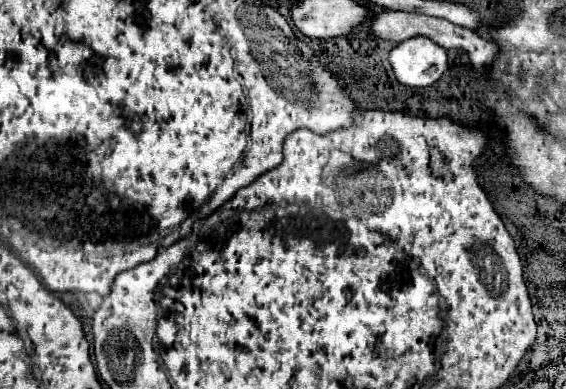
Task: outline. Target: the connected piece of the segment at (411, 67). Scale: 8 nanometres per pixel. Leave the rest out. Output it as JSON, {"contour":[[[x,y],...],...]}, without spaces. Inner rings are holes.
{"contour":[[[410,38],[400,42],[390,52],[390,64],[396,72],[396,78],[414,88],[424,88],[434,84],[448,70],[448,54],[430,38]],[[430,66],[436,66],[434,72],[428,72]]]}

